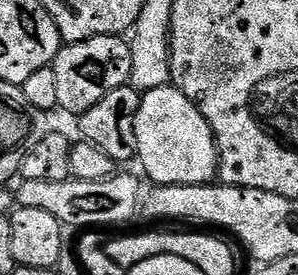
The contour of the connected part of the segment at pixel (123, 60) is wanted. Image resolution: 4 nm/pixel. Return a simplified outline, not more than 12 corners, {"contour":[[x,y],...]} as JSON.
{"contour":[[123,37],[61,45],[59,109],[85,114],[132,80]]}

